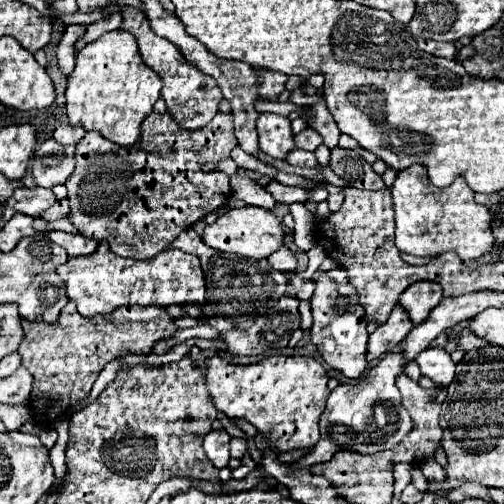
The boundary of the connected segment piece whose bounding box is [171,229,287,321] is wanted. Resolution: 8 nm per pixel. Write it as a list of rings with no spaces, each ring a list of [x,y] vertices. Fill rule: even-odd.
[[[183,231],[173,243],[175,249],[181,249],[185,253],[197,255],[201,259],[201,267],[207,279],[207,301],[203,303],[201,311],[207,317],[225,317],[233,321],[243,319],[255,319],[271,305],[277,305],[279,297],[287,293],[287,279],[283,273],[271,269],[267,261],[247,261],[243,257],[235,257],[231,253],[219,253],[217,249],[211,249],[209,245],[203,245],[203,239],[193,231]]]

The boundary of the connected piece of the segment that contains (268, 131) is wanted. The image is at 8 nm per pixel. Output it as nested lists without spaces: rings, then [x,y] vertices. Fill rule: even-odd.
[[[261,113],[257,121],[257,133],[261,151],[275,159],[283,159],[295,147],[291,121],[287,117],[275,113]]]

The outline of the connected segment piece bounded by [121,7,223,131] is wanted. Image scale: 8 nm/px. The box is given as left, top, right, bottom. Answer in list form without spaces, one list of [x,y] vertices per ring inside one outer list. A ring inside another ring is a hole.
[[[127,7],[123,11],[123,25],[121,29],[129,31],[131,35],[135,35],[137,43],[139,43],[139,53],[145,61],[145,65],[149,65],[151,69],[155,69],[161,77],[163,77],[163,89],[161,89],[161,97],[167,103],[167,111],[169,115],[183,127],[183,129],[201,129],[203,125],[207,125],[215,113],[219,111],[219,101],[223,99],[223,93],[217,85],[217,81],[213,77],[207,77],[201,69],[195,69],[195,65],[191,65],[189,61],[183,61],[183,53],[179,53],[175,49],[175,45],[171,45],[171,41],[167,41],[165,37],[159,37],[151,27],[147,17],[135,9],[135,7]]]

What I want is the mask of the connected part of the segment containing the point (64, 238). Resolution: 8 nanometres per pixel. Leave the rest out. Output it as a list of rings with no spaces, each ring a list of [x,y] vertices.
[[[51,231],[51,233],[47,233],[47,237],[53,243],[61,245],[69,253],[69,257],[91,255],[97,249],[97,241],[91,241],[89,237],[83,237],[83,235],[71,235],[65,231]]]

